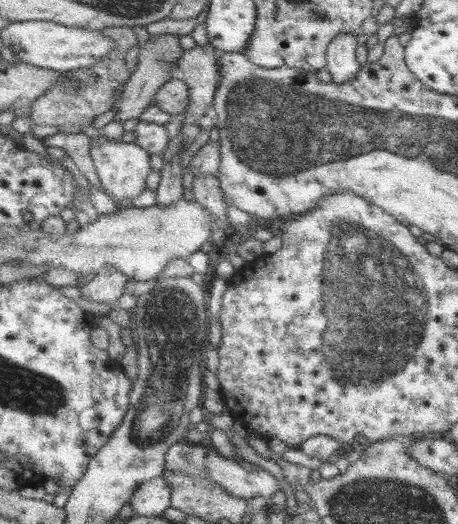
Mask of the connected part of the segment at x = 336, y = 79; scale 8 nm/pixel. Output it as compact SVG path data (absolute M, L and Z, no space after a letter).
M343 33L337 35L326 48L326 69L331 75L331 83L341 84L351 80L359 70L357 64L355 34Z

